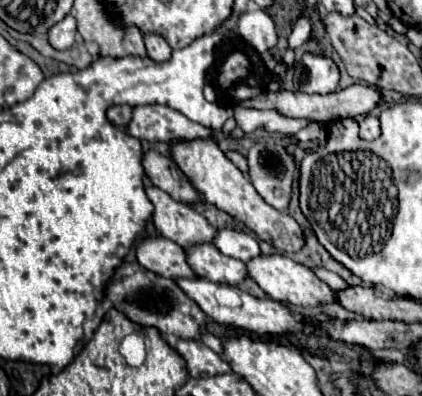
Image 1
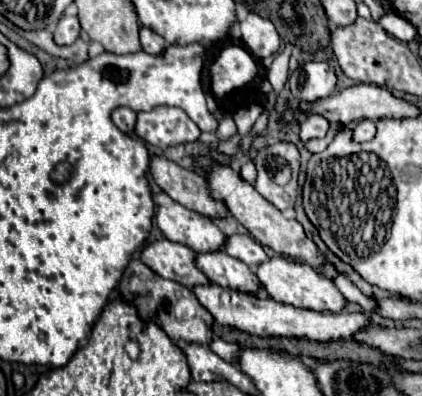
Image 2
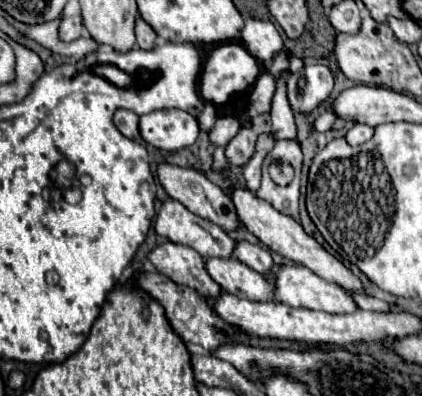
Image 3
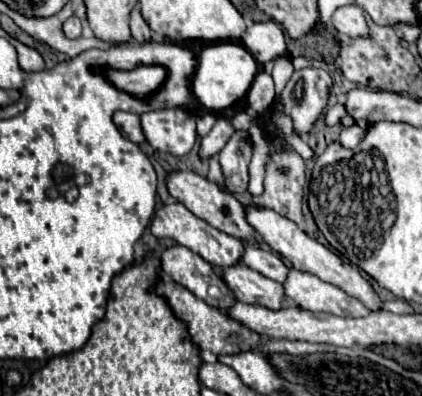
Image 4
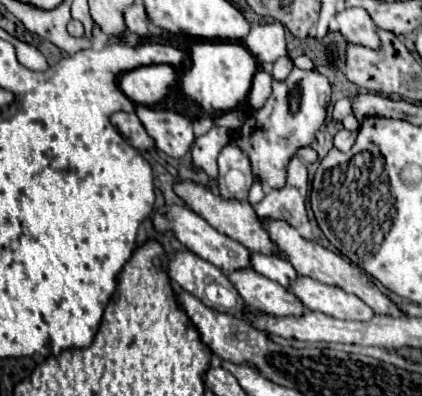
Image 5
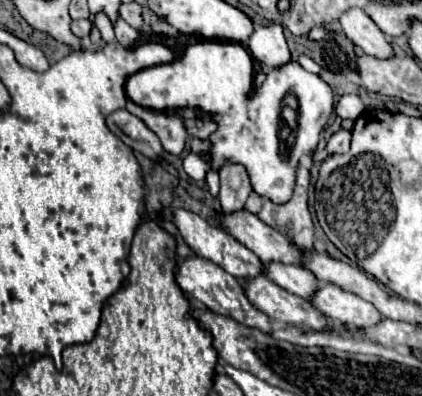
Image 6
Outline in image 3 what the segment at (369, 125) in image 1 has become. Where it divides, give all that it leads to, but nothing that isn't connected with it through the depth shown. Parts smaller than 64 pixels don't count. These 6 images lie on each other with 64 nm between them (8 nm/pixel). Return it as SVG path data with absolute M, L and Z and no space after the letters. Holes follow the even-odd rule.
M354 124L350 130L346 130L346 142L350 144L350 146L360 146L360 144L364 144L366 140L370 140L372 138L372 132L374 132L374 128L370 128L370 126L364 126L364 124Z

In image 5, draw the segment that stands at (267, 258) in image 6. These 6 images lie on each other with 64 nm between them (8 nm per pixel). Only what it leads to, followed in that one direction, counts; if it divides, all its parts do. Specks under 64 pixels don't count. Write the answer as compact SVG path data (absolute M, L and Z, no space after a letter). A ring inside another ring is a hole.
M180 182L176 184L176 194L196 212L200 214L204 220L210 222L210 226L214 226L218 232L234 238L236 242L244 244L250 252L258 252L258 254L276 254L278 248L276 244L270 240L268 232L264 230L260 218L256 216L254 208L248 202L238 202L238 200L224 200L220 198L216 192L212 192L206 186L194 184L194 182Z

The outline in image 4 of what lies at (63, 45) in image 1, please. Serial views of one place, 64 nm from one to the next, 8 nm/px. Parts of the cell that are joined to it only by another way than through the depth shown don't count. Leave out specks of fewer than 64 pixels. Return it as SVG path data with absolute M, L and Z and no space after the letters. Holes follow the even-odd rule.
M72 16L72 18L68 18L64 22L64 34L68 38L78 38L82 34L82 24L80 24L80 20L76 16Z

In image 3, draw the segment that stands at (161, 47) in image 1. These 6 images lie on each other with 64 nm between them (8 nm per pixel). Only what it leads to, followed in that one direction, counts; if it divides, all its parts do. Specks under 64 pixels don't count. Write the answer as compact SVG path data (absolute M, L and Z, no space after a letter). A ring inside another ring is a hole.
M138 16L136 18L136 42L142 50L148 50L148 48L154 48L154 42L156 42L156 32L152 32L152 28Z

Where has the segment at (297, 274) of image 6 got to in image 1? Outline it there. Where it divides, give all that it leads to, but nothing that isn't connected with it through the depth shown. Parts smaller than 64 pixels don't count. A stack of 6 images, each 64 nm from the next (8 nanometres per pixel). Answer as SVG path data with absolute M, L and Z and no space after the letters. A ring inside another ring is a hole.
M226 228L218 230L218 234L214 238L214 246L222 254L244 260L244 262L262 254L258 242L252 236L248 236L246 232L238 232L238 230L226 230Z

